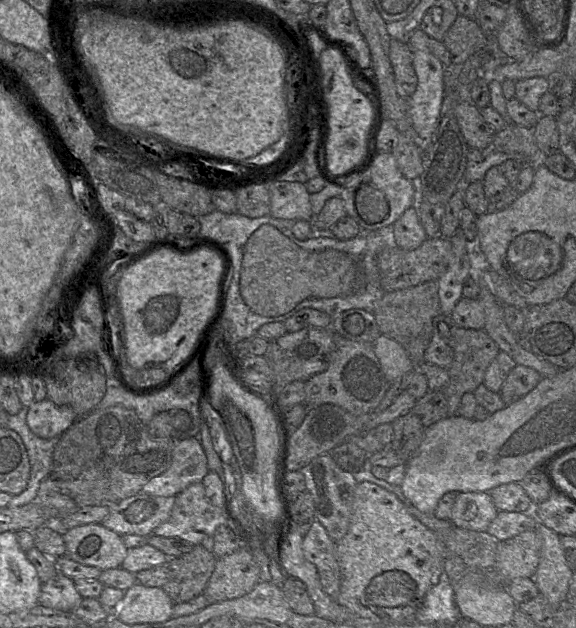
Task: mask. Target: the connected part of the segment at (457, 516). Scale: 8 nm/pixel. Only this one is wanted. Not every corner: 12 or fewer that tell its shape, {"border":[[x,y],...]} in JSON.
{"border":[[487,492],[458,493],[453,527],[485,532],[498,512]]}

